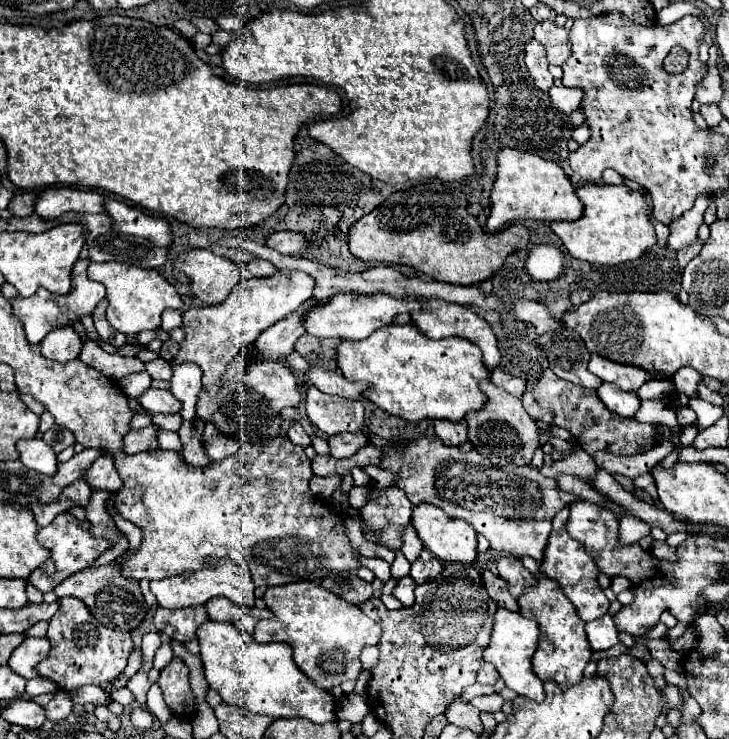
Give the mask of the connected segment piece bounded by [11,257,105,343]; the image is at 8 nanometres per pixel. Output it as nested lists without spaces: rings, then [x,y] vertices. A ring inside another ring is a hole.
[[[89,257],[79,259],[75,263],[75,267],[73,267],[73,289],[67,295],[53,295],[53,293],[49,293],[45,289],[37,289],[37,293],[33,297],[29,297],[29,299],[23,299],[23,297],[11,299],[13,317],[17,317],[23,323],[25,337],[27,337],[29,343],[41,343],[51,329],[63,327],[69,321],[79,321],[79,317],[89,315],[95,309],[95,305],[105,297],[105,287],[87,277],[89,263],[91,263]]]

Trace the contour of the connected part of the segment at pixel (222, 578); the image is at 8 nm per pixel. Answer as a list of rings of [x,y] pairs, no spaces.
[[[207,561],[207,565],[209,567],[203,567],[199,571],[151,581],[151,591],[157,597],[159,607],[181,609],[181,607],[191,607],[191,605],[203,605],[211,597],[217,597],[217,595],[223,595],[241,607],[253,607],[255,605],[255,597],[253,597],[255,585],[253,585],[251,571],[247,565],[235,565],[233,561]]]

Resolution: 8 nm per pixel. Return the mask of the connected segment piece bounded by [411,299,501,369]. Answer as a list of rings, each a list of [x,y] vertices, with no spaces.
[[[423,299],[421,305],[425,305],[425,307],[419,309],[419,311],[413,311],[411,319],[413,319],[413,325],[423,335],[427,335],[429,339],[445,339],[449,335],[463,337],[463,339],[479,345],[479,349],[485,353],[485,365],[489,369],[493,369],[501,363],[501,353],[497,349],[497,339],[495,339],[495,335],[489,327],[489,323],[483,317],[479,317],[471,307],[457,305],[457,303],[447,303],[447,301],[441,301],[441,299]]]

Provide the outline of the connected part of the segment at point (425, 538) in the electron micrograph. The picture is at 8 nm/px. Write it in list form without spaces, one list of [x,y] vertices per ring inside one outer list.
[[[421,503],[413,509],[411,515],[411,525],[417,533],[417,537],[423,541],[423,545],[441,561],[449,561],[449,563],[473,563],[477,557],[477,533],[475,529],[461,519],[451,519],[447,517],[441,509],[437,509],[435,505],[427,505]]]

